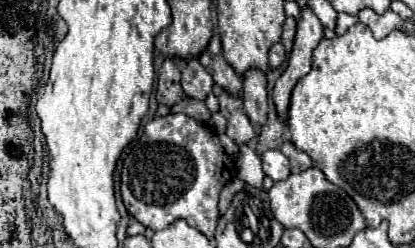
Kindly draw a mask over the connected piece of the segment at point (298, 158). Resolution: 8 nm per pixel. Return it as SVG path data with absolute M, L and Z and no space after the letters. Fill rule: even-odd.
M290 141L282 143L280 151L290 159L290 165L292 165L290 169L292 169L292 173L302 173L302 171L306 171L308 167L312 167L312 159L310 159L304 151L298 151Z

